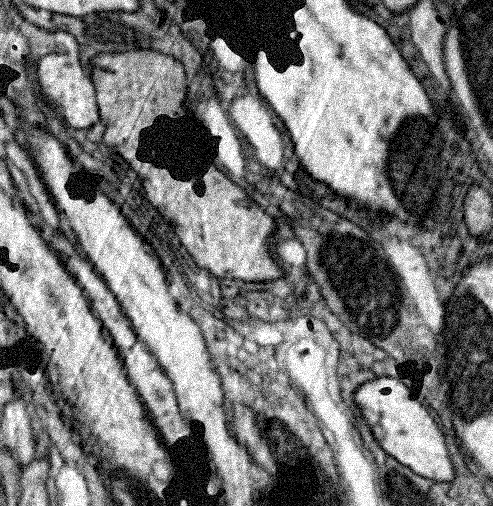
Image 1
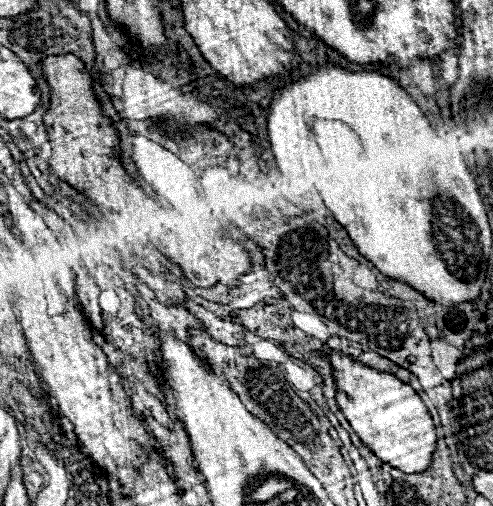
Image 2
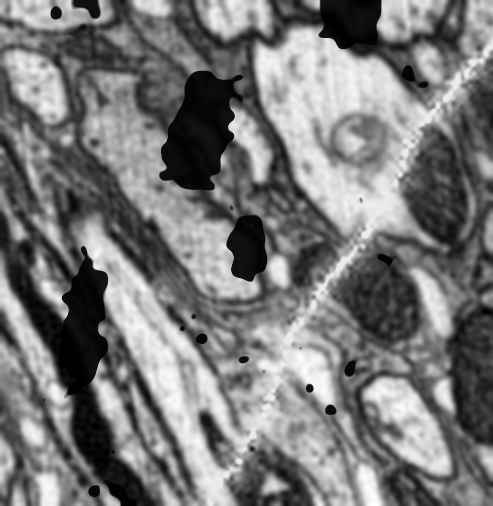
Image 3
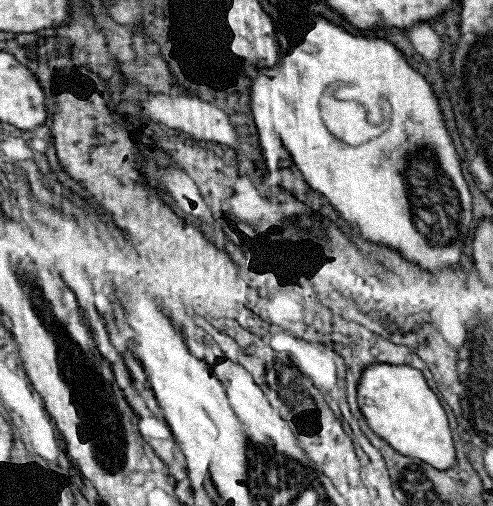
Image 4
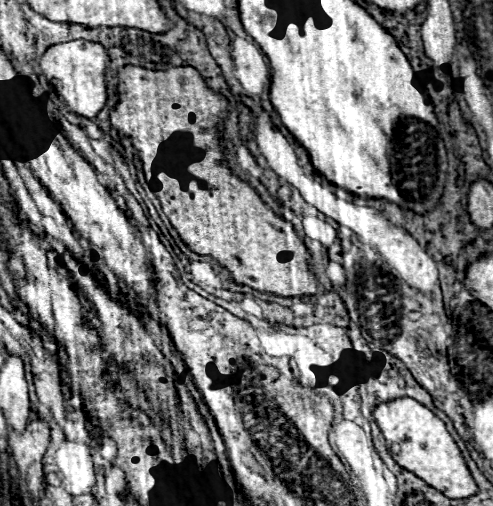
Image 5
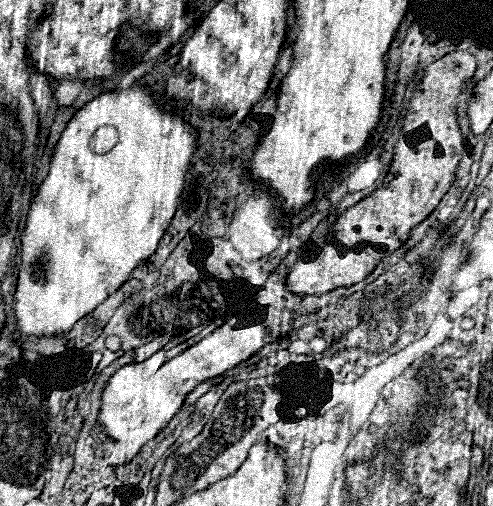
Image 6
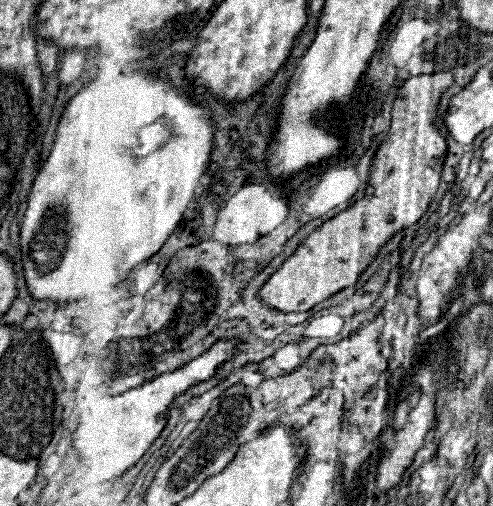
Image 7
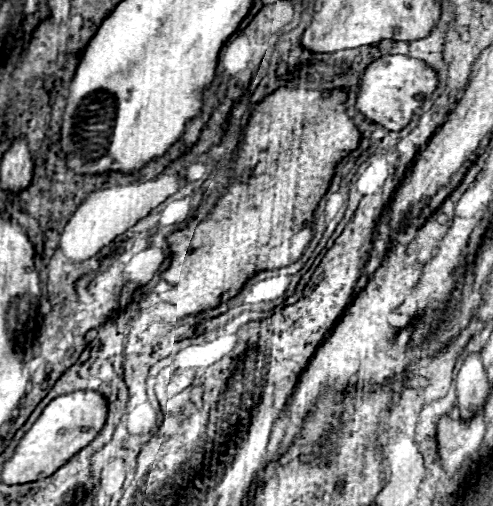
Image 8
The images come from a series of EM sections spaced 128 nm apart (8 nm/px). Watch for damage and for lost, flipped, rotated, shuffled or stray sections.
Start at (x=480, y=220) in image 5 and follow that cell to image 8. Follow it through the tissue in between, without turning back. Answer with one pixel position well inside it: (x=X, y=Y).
(x=15, y=173)

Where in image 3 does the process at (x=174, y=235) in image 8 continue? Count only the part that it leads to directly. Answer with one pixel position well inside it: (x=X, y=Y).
(x=153, y=171)

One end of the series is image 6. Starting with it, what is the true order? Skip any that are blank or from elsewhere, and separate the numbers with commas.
6, 7, 2, 4, 3, 1, 5, 8

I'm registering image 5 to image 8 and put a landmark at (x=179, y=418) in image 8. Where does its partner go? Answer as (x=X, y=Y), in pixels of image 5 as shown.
(x=308, y=401)

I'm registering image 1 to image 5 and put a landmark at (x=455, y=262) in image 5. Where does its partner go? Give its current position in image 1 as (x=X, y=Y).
(x=447, y=250)

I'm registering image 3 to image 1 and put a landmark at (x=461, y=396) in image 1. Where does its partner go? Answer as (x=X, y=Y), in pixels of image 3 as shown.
(x=474, y=398)

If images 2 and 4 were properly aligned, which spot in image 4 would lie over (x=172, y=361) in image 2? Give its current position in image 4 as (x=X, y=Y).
(x=169, y=384)

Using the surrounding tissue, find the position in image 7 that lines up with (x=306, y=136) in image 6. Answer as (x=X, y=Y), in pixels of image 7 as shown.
(x=300, y=149)

